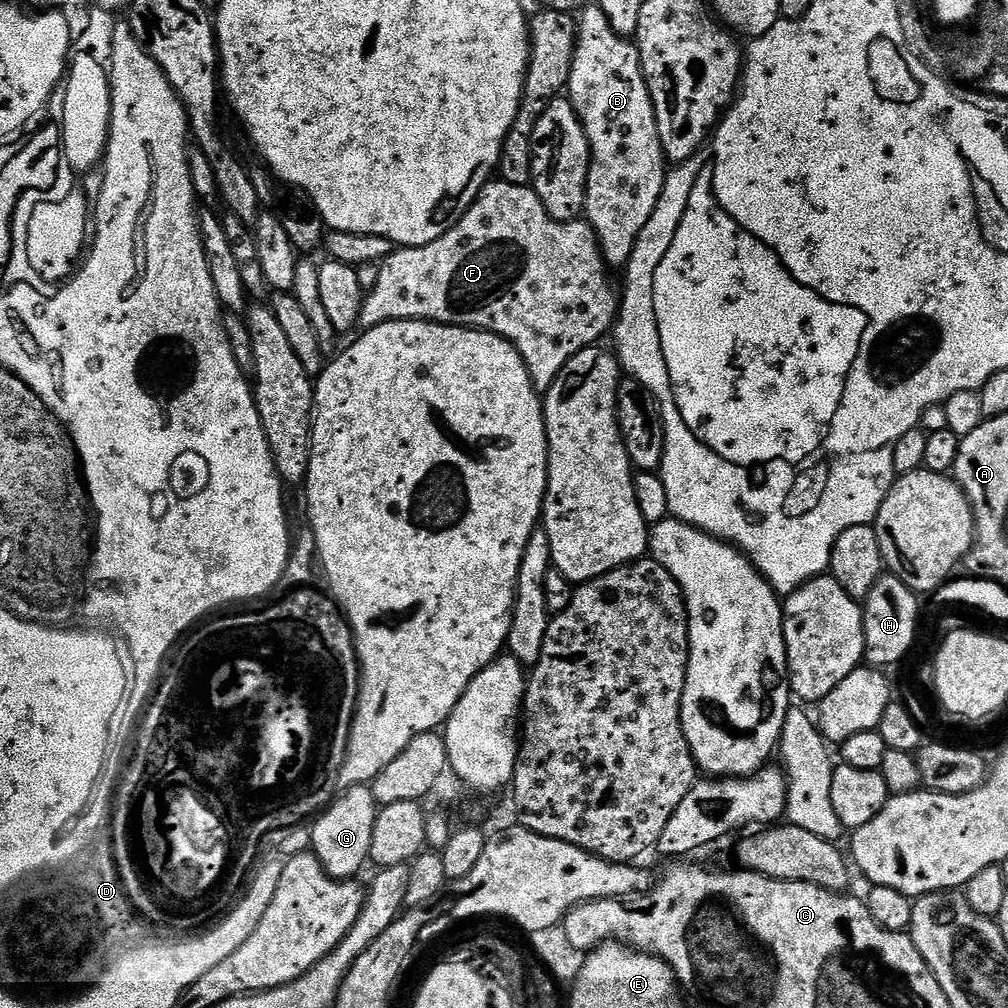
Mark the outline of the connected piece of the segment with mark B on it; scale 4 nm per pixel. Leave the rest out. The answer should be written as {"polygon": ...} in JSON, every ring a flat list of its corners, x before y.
{"polygon":[[596,2,589,3,578,12,576,49,570,66,566,98,572,103,572,109,576,111,576,116,584,127,592,151,584,203,586,223,594,230,596,241,600,244,600,252,609,269,623,269,632,257,632,251,646,222,650,222,654,214,654,206,658,206,658,198,662,194,666,179,666,161,658,134,654,102,650,98,650,90,646,86,642,70,640,50,629,37,616,33,614,26,610,26,606,14]]}

